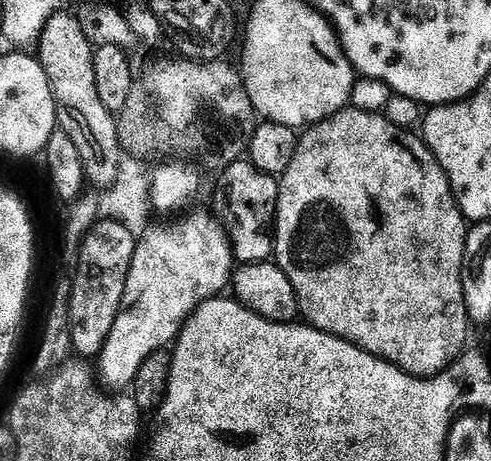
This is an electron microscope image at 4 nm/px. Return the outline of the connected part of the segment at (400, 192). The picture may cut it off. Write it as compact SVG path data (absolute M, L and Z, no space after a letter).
M348 107L346 110L332 116L331 119L322 120L320 124L306 129L305 135L299 141L299 149L295 152L294 162L287 167L286 172L281 177L279 198L280 204L273 233L275 237L273 260L274 263L278 264L282 272L285 271L285 266L287 266L287 258L291 256L291 250L287 248L287 244L283 240L283 230L293 230L295 224L301 222L303 218L325 218L331 224L349 224L349 228L353 228L353 232L351 232L353 234L351 236L351 250L349 250L349 256L345 258L345 264L339 266L337 270L333 270L333 276L327 276L323 280L325 286L311 286L309 294L302 292L299 295L301 312L305 317L306 323L313 328L320 328L323 332L333 334L337 338L348 340L350 344L353 344L355 336L369 336L369 326L371 326L371 330L375 326L375 338L379 338L379 342L373 342L373 338L369 342L369 338L367 338L365 340L367 348L379 348L379 357L382 360L388 360L390 364L397 366L410 376L424 378L438 376L440 372L451 367L463 355L469 344L469 341L467 341L469 319L467 317L466 294L463 292L465 279L463 255L467 252L467 227L469 227L469 221L463 215L462 209L459 208L458 201L455 200L455 193L451 190L451 183L447 181L445 170L414 131L398 128L392 120L387 119L386 115L378 112L362 112L356 108Z

